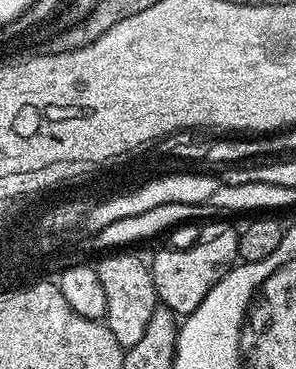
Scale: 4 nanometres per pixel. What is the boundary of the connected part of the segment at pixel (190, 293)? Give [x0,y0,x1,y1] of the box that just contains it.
[149,230,239,316]

